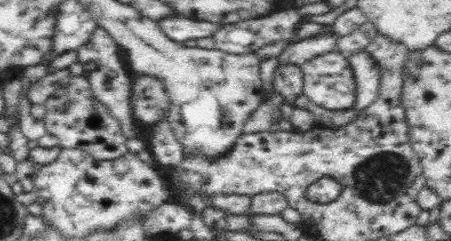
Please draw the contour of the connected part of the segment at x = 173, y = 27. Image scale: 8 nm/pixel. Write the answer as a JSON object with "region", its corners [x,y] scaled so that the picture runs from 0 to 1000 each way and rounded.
{"region":[[[410,66],[364,75],[350,87],[353,116],[377,166],[404,178],[415,166],[432,166],[455,154],[470,154],[488,124],[488,95],[459,91],[459,83],[421,79]]]}

